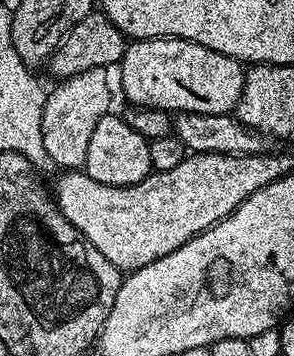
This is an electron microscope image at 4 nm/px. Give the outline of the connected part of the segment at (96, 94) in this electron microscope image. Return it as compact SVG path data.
M91 69L90 71L82 71L81 73L74 75L73 77L63 78L63 80L61 80L59 84L57 84L60 86L58 86L56 90L51 90L51 92L47 94L47 97L45 99L45 107L42 111L42 141L46 147L46 154L50 155L50 158L52 158L54 165L56 167L59 167L61 170L76 171L79 170L81 166L83 166L84 160L86 159L86 150L90 147L90 135L94 135L94 127L98 127L98 119L109 116L111 109L108 108L110 108L112 105L112 89L114 93L114 85L113 82L112 85L110 82L108 82L108 75L110 75L108 69Z

